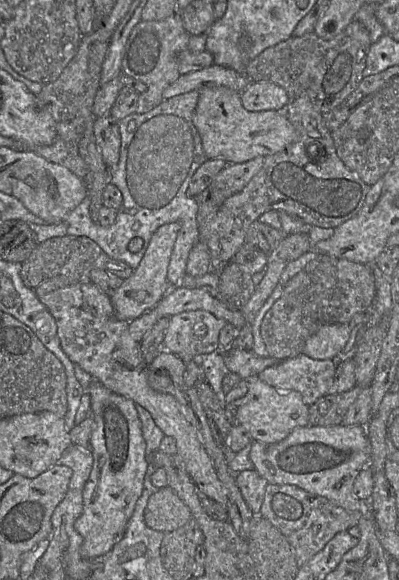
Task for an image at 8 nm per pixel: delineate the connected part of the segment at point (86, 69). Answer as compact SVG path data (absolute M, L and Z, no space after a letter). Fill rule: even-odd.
M104 25L100 29L92 33L82 36L76 55L63 70L59 78L52 83L45 84L41 92L39 92L36 95L38 100L41 101L51 112L56 122L57 137L55 141L51 145L27 147L28 150L21 150L21 151L34 151L35 153L44 157L48 161L66 167L67 169L69 169L71 172L73 172L75 175L77 175L82 179L86 177L89 170L87 164L79 154L78 145L83 135L92 136L93 124L94 120L96 119L93 113L94 99L97 91L101 86L100 83L101 71L109 48L109 42L111 40L110 36L111 34L109 34L109 32L105 29Z

